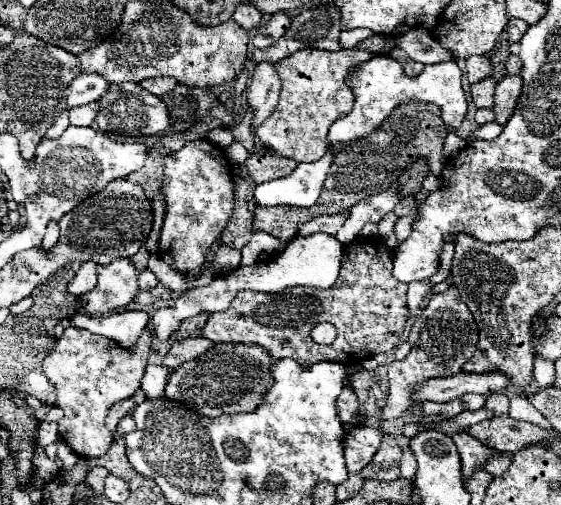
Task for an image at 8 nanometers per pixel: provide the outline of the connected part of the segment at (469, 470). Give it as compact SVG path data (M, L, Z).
M466 432L454 434L452 440L458 446L464 480L470 480L470 476L474 474L476 468L484 468L488 458L490 458L490 454L494 454L492 450L486 450L486 446L482 442L470 438L470 434L466 434Z

